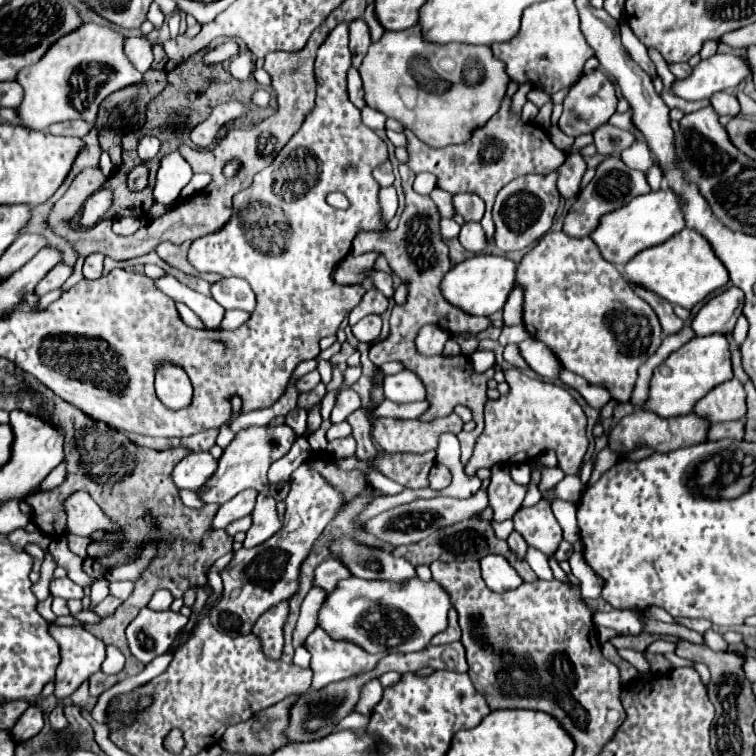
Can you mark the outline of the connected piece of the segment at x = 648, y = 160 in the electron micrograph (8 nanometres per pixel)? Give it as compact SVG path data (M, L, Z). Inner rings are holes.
M638 140L628 150L624 150L622 152L622 160L630 168L640 170L640 172L646 172L652 166L652 156L650 156L650 150L648 150L648 146L646 146L644 140Z

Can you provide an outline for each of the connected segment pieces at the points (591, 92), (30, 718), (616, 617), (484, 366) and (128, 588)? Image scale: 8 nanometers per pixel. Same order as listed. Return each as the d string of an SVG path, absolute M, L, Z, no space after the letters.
M594 70L594 72L586 74L586 76L582 76L578 80L578 84L566 96L566 100L564 100L564 112L560 116L558 126L562 128L564 134L568 134L572 138L582 136L582 134L590 134L598 126L602 126L602 124L608 122L608 118L616 112L616 102L618 102L618 98L614 94L614 84L600 70Z
M32 704L16 722L16 726L12 728L12 734L16 734L16 740L24 742L30 740L32 736L36 736L42 728L44 728L44 712L38 704Z
M610 610L610 612L598 612L594 620L602 626L620 630L622 634L638 634L644 628L644 622L638 612L634 610Z
M478 350L470 358L472 358L472 364L476 366L476 370L488 370L496 362L494 352L484 352L484 350Z
M122 580L122 582L112 582L110 584L110 594L114 594L116 598L120 600L126 600L134 590L134 582L128 582L128 580Z

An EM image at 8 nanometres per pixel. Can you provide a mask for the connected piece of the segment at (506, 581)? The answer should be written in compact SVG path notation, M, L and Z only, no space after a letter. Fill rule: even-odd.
M486 556L480 562L482 568L482 580L492 592L506 592L514 590L522 584L522 578L516 574L516 570L508 564L504 556Z

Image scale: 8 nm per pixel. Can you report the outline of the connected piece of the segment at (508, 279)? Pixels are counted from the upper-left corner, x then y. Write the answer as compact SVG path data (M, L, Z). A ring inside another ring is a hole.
M476 254L460 264L456 264L442 282L444 298L454 306L460 306L464 312L472 316L492 316L494 312L502 310L508 294L516 284L516 262L494 256L494 254Z

